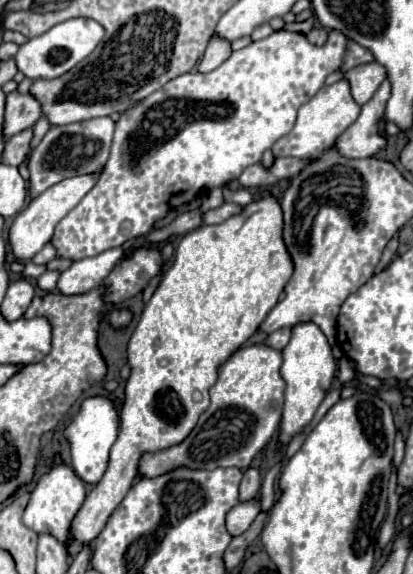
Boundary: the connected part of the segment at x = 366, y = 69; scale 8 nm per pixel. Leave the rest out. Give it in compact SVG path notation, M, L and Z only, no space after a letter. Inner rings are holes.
M372 61L372 63L366 63L366 65L358 65L354 69L348 69L348 71L334 71L326 83L332 85L340 79L346 79L350 83L350 93L354 97L354 101L358 105L364 105L372 99L374 91L380 87L380 83L386 79L386 69Z

